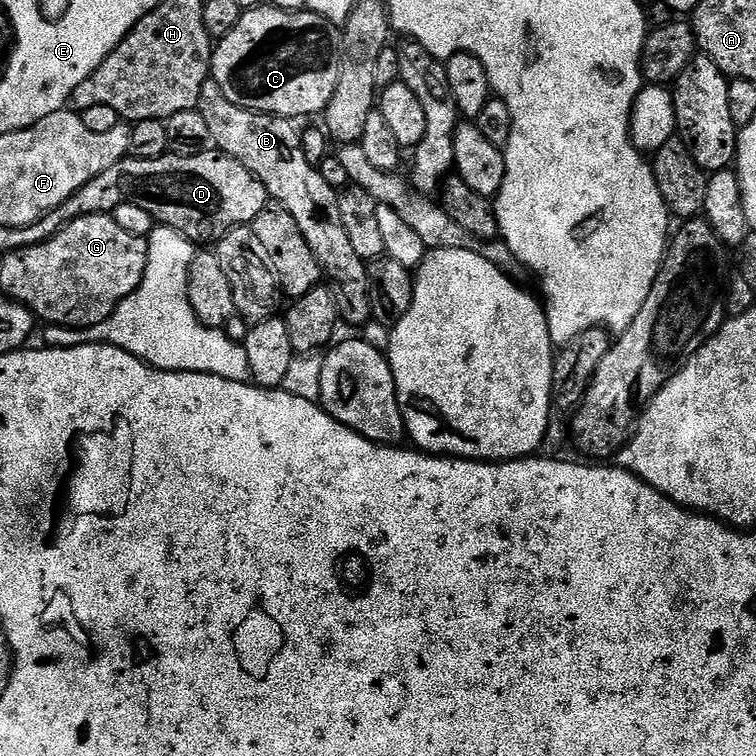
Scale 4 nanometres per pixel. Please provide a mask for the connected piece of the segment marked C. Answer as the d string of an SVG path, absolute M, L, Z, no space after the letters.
M271 6L244 11L238 26L230 30L215 45L212 53L211 79L218 82L222 94L230 102L251 112L264 112L267 116L282 116L293 122L299 116L319 117L328 109L342 70L344 38L341 29L316 12L287 12Z

